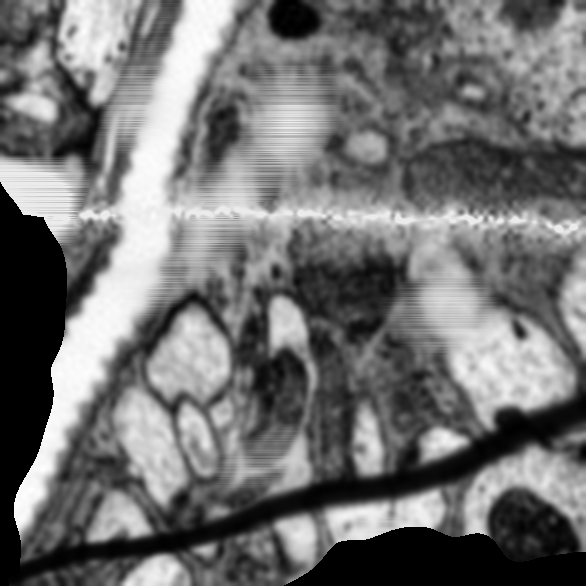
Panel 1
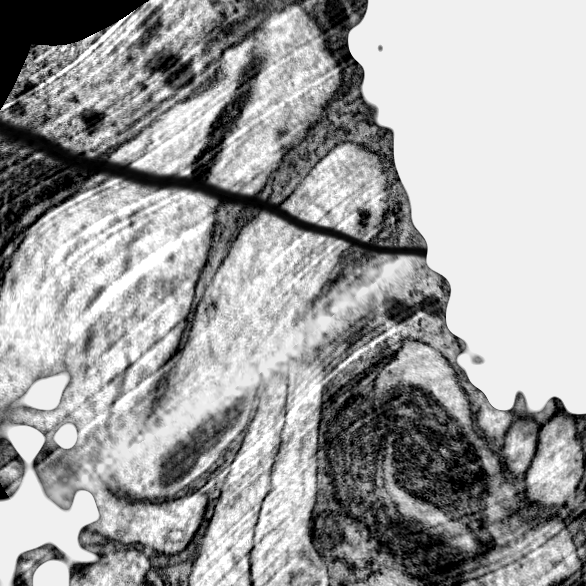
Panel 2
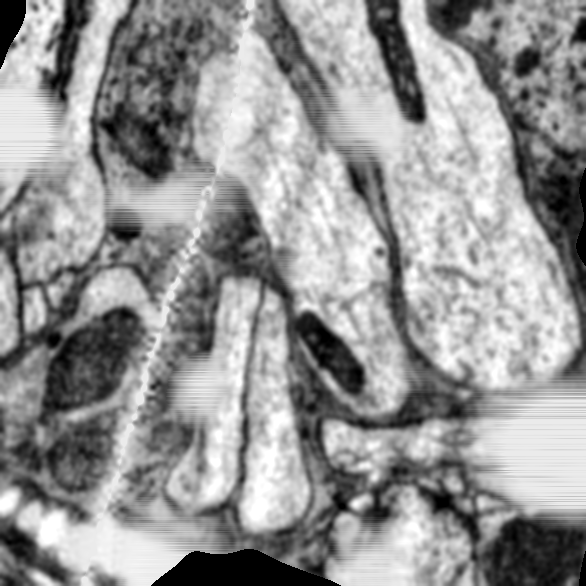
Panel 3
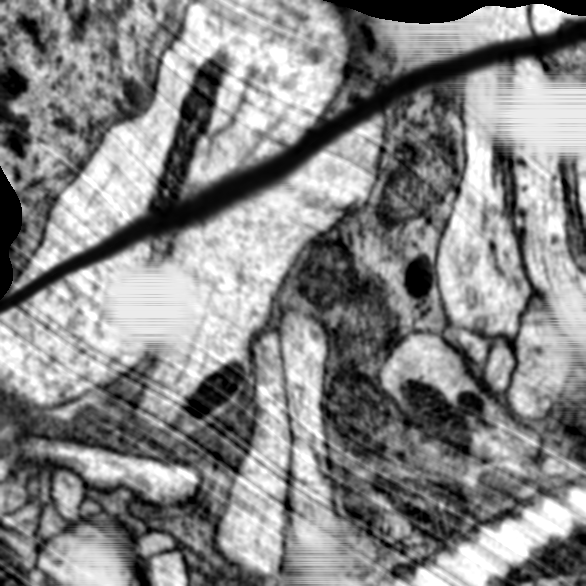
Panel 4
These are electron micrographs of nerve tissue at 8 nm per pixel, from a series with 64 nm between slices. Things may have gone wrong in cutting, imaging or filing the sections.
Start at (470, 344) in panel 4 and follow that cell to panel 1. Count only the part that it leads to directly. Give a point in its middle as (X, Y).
(223, 416)

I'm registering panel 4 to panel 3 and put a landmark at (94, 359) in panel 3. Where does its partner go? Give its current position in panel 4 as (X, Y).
(428, 421)

